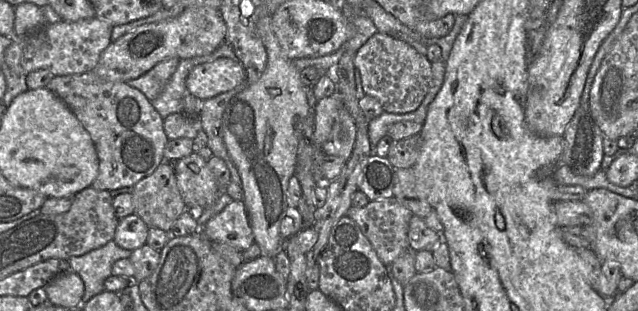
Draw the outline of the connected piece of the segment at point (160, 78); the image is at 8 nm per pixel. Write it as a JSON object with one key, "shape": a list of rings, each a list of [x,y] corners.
{"shape":[[[179,58],[164,59],[145,74],[126,81],[126,83],[141,91],[151,102],[163,91],[169,79],[177,69],[179,61]]]}

